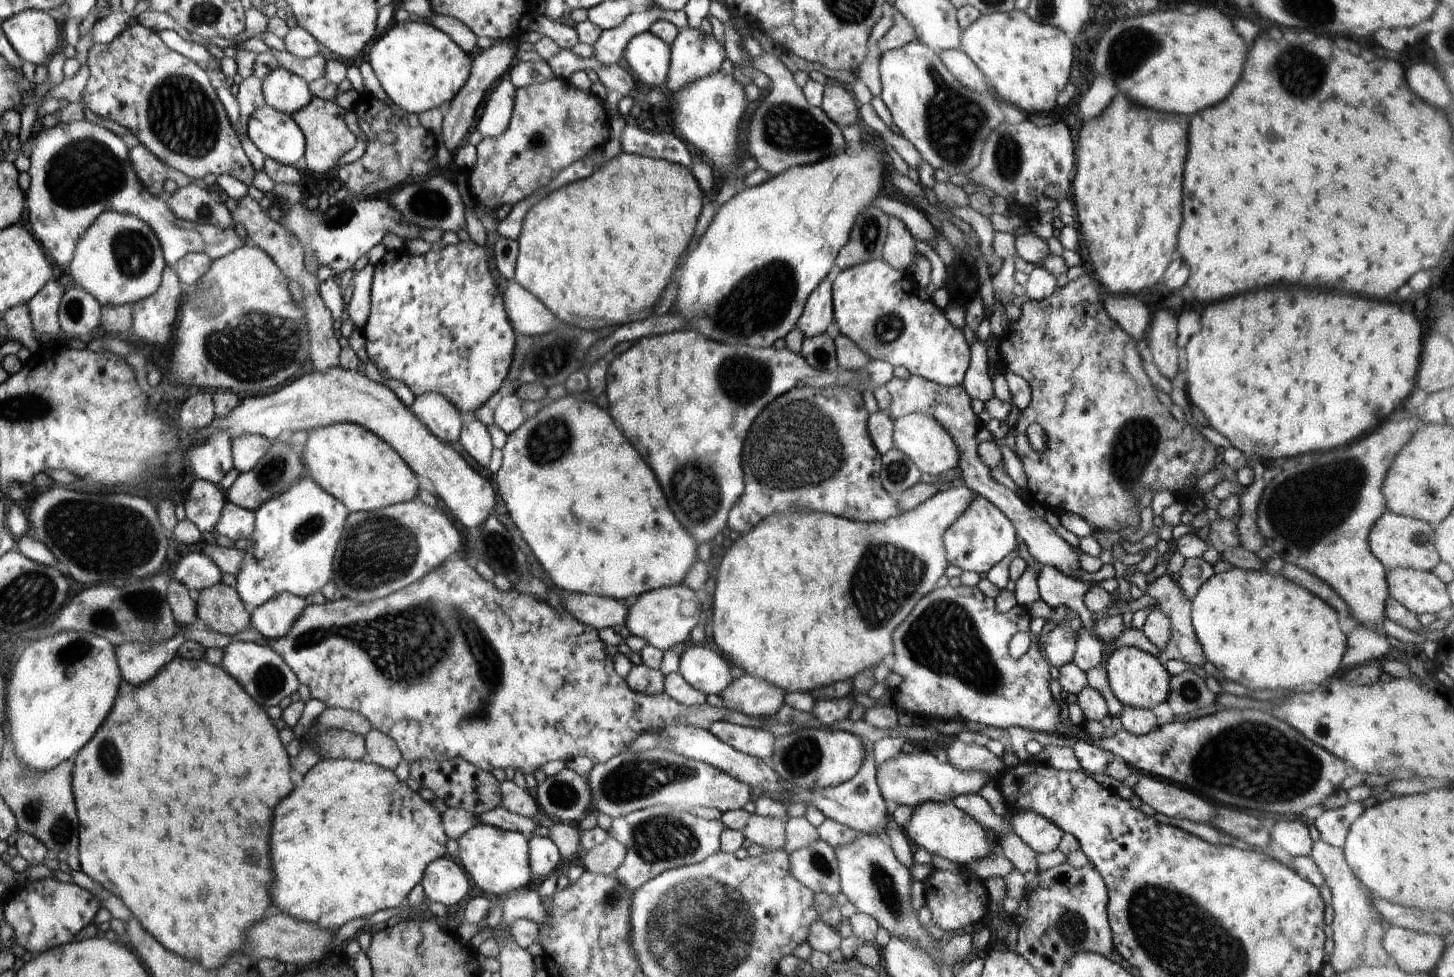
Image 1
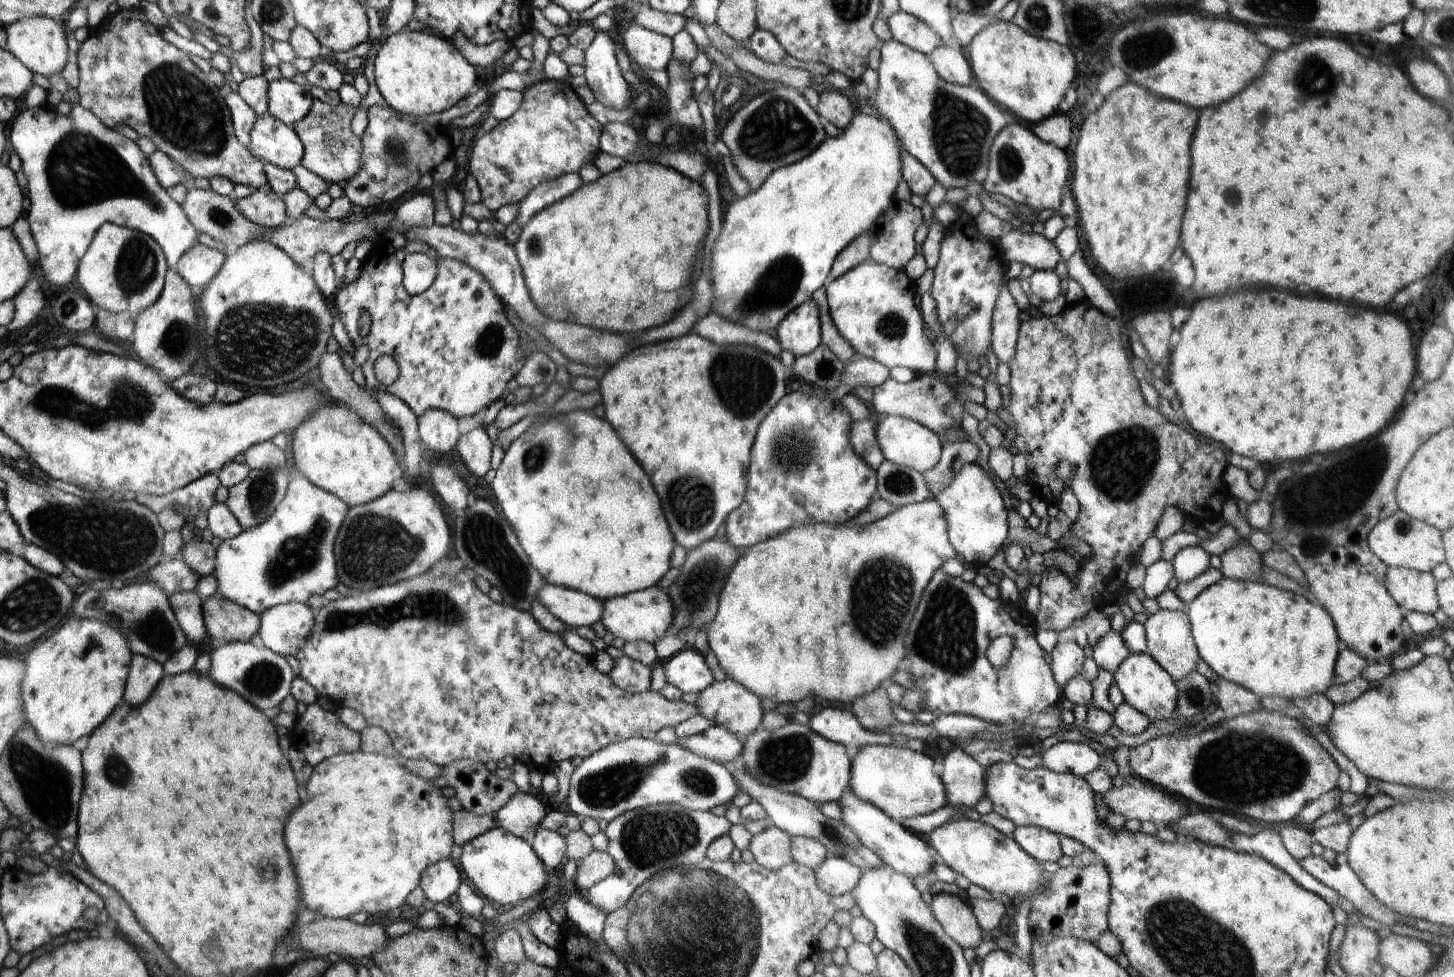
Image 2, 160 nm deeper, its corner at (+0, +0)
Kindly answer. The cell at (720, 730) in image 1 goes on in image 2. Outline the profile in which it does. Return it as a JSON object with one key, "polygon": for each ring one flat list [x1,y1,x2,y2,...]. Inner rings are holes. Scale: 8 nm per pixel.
{"polygon":[[717,725,694,736,678,738,677,745,685,750,690,750,696,756,723,764,741,755,743,746,738,737]]}

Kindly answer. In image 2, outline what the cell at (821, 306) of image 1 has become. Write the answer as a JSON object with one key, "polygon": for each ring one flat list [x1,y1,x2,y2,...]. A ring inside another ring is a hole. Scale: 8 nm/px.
{"polygon":[[810,298,805,304,792,310,776,328,776,339,783,350,798,356,814,352,822,342,820,328,820,310,818,304]]}

